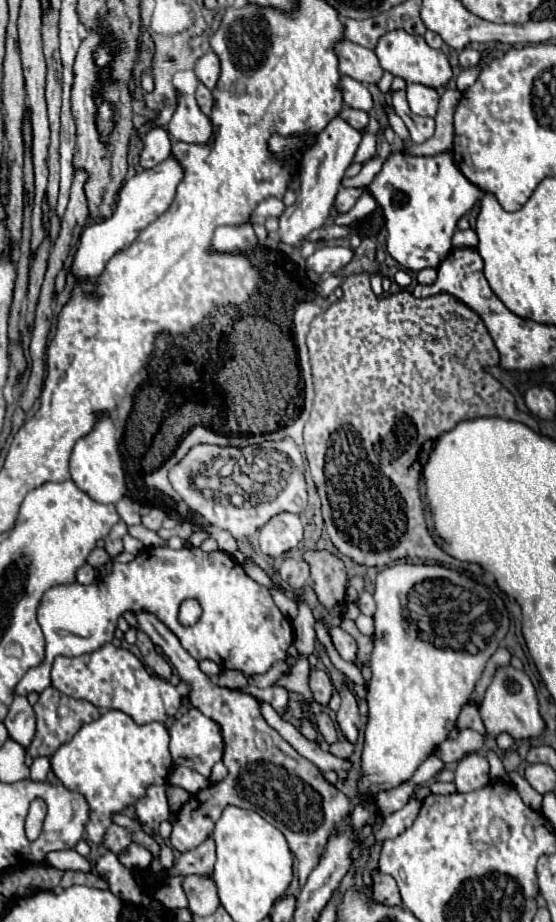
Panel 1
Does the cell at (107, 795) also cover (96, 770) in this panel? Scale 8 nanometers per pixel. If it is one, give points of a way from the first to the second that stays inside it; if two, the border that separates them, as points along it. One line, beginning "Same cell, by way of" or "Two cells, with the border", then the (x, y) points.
Same cell, by way of (102, 782)

